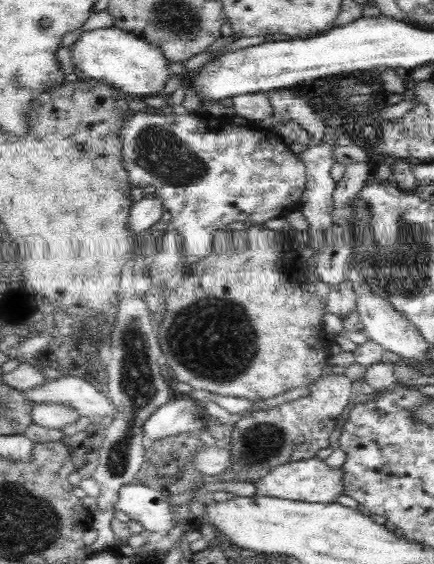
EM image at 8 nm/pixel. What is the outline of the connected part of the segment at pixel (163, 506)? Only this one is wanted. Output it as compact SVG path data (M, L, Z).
M130 482L120 486L117 492L117 508L132 520L142 524L144 530L152 530L154 537L165 535L174 524L168 509L166 496L151 489L145 483Z

